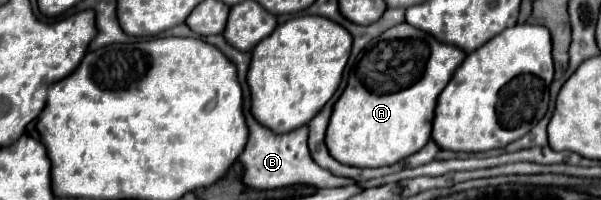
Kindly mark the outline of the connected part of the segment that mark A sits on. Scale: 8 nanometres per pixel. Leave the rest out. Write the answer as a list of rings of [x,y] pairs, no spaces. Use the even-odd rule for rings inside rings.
[[[408,22],[396,24],[378,38],[374,38],[374,42],[370,42],[370,46],[366,46],[364,52],[360,54],[356,68],[348,76],[346,90],[334,104],[334,112],[326,132],[326,146],[332,158],[348,166],[378,168],[392,166],[408,158],[410,154],[418,152],[422,146],[426,146],[426,142],[432,136],[436,98],[450,82],[454,70],[462,64],[464,58],[466,52],[460,50],[458,46],[438,42],[436,38],[410,26]]]

